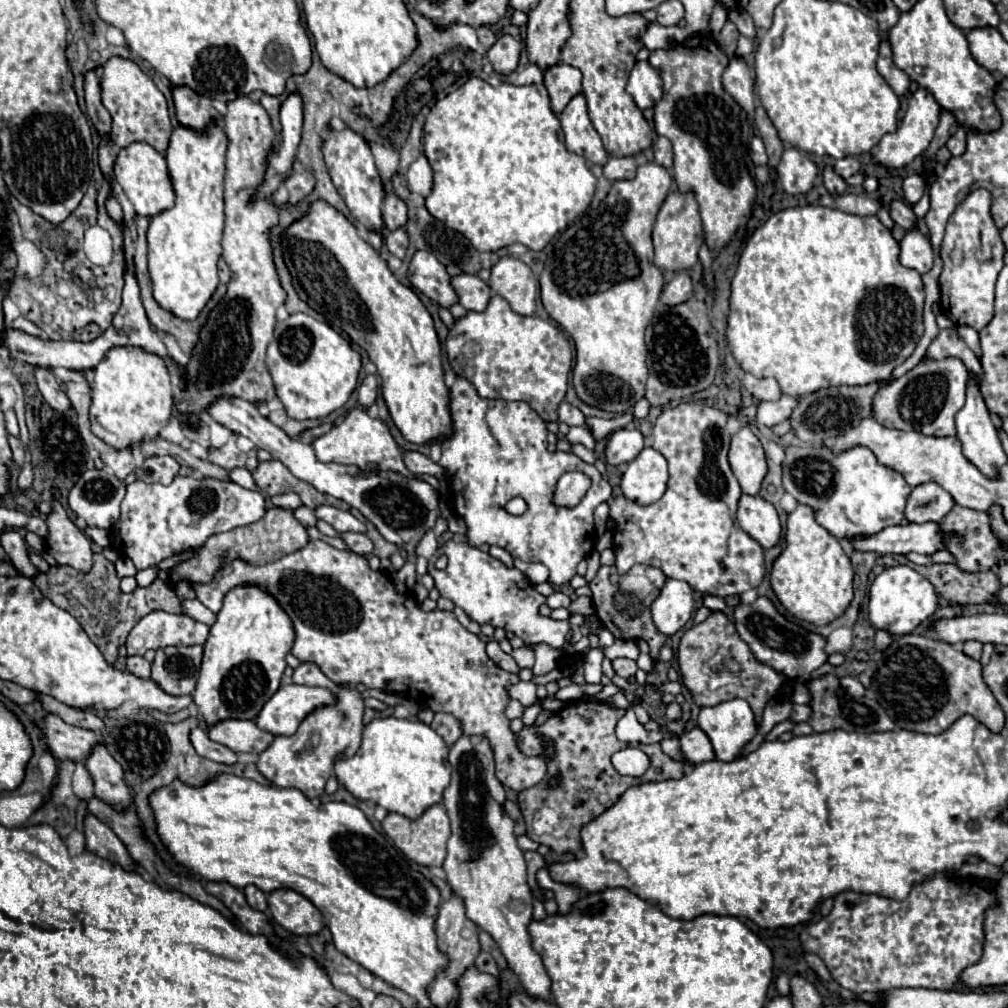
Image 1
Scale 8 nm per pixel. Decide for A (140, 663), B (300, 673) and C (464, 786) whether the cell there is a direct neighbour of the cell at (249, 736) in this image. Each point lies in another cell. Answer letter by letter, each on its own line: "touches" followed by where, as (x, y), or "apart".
A: apart
B: apart
C: apart

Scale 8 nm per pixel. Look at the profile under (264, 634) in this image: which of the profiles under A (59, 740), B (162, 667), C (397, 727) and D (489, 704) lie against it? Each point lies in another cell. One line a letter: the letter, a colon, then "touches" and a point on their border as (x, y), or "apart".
A: apart
B: touches (198, 671)
C: apart
D: touches (267, 595)

